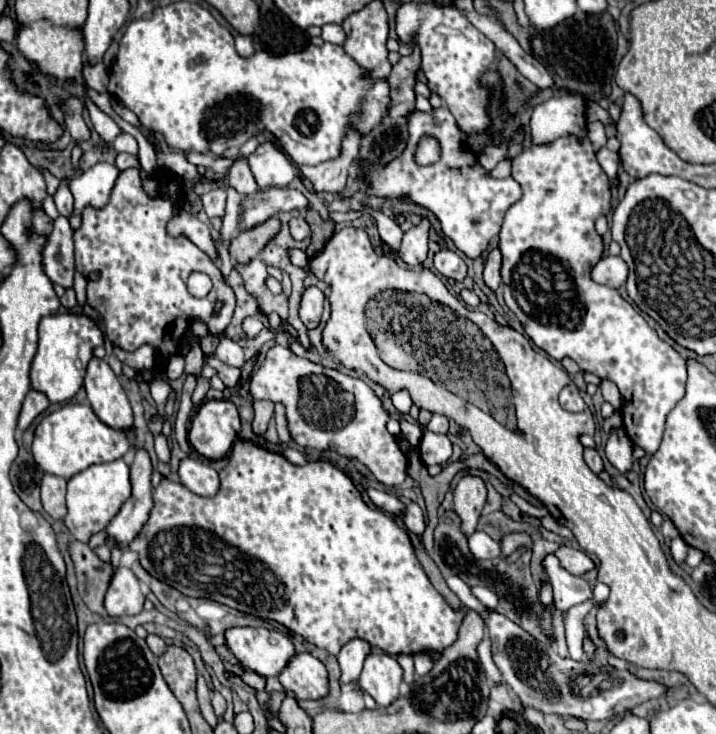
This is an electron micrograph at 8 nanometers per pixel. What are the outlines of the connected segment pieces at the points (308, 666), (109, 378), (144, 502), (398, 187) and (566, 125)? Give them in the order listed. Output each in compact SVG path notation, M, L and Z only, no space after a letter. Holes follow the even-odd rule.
M298 651L278 679L286 691L296 695L296 699L320 699L328 693L326 667L306 651Z
M90 359L84 389L94 413L106 425L116 429L128 429L132 425L132 407L128 403L126 391L104 359Z
M138 449L134 465L130 467L132 477L132 497L122 505L118 515L104 529L110 543L124 549L146 523L152 509L152 487L150 487L150 459L148 453Z
M444 107L436 109L434 119L432 115L416 111L408 123L410 141L404 155L388 163L384 169L374 171L370 175L370 181L366 181L366 185L370 187L368 191L372 195L378 195L378 197L410 195L414 203L428 207L440 219L444 235L448 235L460 251L476 259L488 249L490 239L498 235L506 209L520 199L522 191L512 177L506 177L506 179L484 177L484 169L478 165L476 155L464 147L456 119L448 109ZM422 137L438 139L440 159L436 163L430 163L430 165L416 163L416 151Z
M582 95L550 97L532 111L530 129L534 143L550 143L562 135L582 135L586 127L586 101Z

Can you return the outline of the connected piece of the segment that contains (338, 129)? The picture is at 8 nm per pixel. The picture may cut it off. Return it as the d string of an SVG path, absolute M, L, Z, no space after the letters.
M190 1L156 7L150 19L130 21L110 71L108 93L134 111L144 127L158 131L172 149L224 155L226 151L240 149L250 137L268 131L298 167L318 165L338 157L340 139L348 121L358 125L354 113L360 111L360 115L370 115L372 129L386 115L386 105L390 101L386 81L364 79L364 69L360 69L340 45L308 45L302 51L284 55L260 49L252 57L242 57L234 47L232 33L222 27L208 9Z

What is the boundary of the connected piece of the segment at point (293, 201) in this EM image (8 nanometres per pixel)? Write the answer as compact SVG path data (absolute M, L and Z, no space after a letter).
M266 189L252 197L246 197L244 207L244 227L250 229L278 211L300 211L310 209L310 201L296 189Z

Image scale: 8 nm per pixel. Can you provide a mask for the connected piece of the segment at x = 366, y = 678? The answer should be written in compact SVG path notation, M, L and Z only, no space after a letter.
M378 653L368 655L364 671L358 679L362 691L366 691L380 707L388 707L398 697L398 687L402 683L402 669L392 655Z

